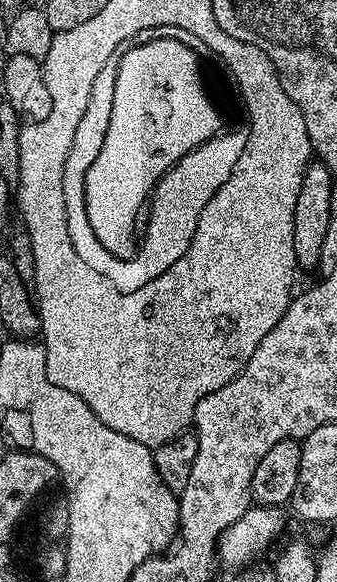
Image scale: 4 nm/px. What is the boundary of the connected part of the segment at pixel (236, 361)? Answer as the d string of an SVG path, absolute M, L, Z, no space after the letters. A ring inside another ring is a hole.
M55 32L55 33L52 33L52 35L51 35L51 47L50 47L50 48L49 48L49 52L48 52L48 53L47 53L47 56L46 56L46 59L45 59L45 77L46 77L46 79L47 79L47 84L48 84L48 87L49 87L49 89L50 89L50 91L51 91L51 104L50 104L50 107L49 107L49 109L48 109L48 111L47 111L47 113L46 113L46 114L44 114L44 115L42 115L42 117L40 117L40 118L39 118L39 119L38 119L38 120L31 120L31 121L28 121L28 122L31 122L31 123L29 123L29 124L28 124L28 126L26 126L26 125L24 125L24 126L23 126L23 127L22 127L22 129L20 129L20 132L19 132L19 189L18 189L18 191L17 191L17 214L18 214L18 217L19 217L19 218L20 218L20 219L21 219L21 221L22 221L22 224L23 224L23 229L24 229L24 230L26 230L26 232L27 232L27 235L28 235L28 236L29 236L29 240L30 240L30 241L31 241L31 247L32 247L32 248L33 248L33 268L34 268L34 269L35 269L35 301L36 301L36 303L37 303L37 305L38 305L38 308L39 308L39 324L40 324L40 327L41 327L41 341L42 341L42 343L43 343L43 347L44 347L44 348L45 348L45 352L46 352L46 353L47 353L47 355L46 355L46 356L45 356L45 364L46 364L46 365L47 365L47 375L48 375L48 376L49 376L49 380L50 380L50 381L51 381L51 382L52 382L52 383L53 383L53 384L57 384L57 388L65 388L65 392L73 392L73 396L81 396L81 400L85 400L85 404L89 404L89 408L90 408L90 409L91 409L91 411L92 411L92 412L93 412L93 413L94 413L94 414L95 414L95 415L96 415L96 416L97 416L97 420L101 420L101 424L105 424L105 425L106 425L106 426L108 426L108 427L109 427L109 428L113 428L113 432L121 432L121 436L129 436L129 437L130 437L130 438L132 438L132 439L133 439L133 440L137 440L137 444L145 444L145 445L146 445L146 446L150 446L150 447L152 447L152 448L154 448L154 447L156 447L156 446L160 446L160 445L161 445L161 444L165 444L165 443L166 443L166 442L168 442L168 441L169 441L169 440L173 440L173 439L174 439L174 438L176 438L176 436L178 436L178 434L181 434L181 433L184 433L184 431L186 431L186 430L187 430L187 429L188 429L188 427L190 427L190 426L191 426L191 425L192 425L192 423L194 423L194 421L195 421L195 413L196 413L196 412L197 412L197 404L201 404L201 400L205 400L205 396L209 396L209 392L217 392L217 388L221 388L221 387L222 387L222 386L224 386L224 385L225 385L225 384L229 384L229 380L233 380L233 379L234 379L234 378L236 378L236 376L238 376L238 375L239 375L239 374L240 374L240 373L241 373L241 372L242 372L242 371L243 371L243 369L244 369L244 368L245 368L245 364L249 364L249 356L253 356L253 352L257 352L257 344L261 344L261 340L265 340L265 336L269 336L269 332L273 332L273 328L274 328L274 327L275 327L275 325L276 325L276 324L277 324L277 320L281 320L281 316L282 316L282 315L283 315L283 314L284 314L284 312L285 312L285 311L286 311L286 310L287 310L287 305L288 305L288 304L290 304L290 303L291 303L291 299L292 299L292 297L293 297L293 289L292 289L292 290L291 290L291 285L293 285L293 284L294 284L294 282L295 282L295 270L296 270L296 271L297 271L297 263L296 263L296 261L295 261L295 253L294 253L294 252L293 252L293 211L294 211L294 210L295 210L295 209L296 209L296 208L297 208L297 192L301 192L301 180L302 180L302 179L303 179L303 177L304 177L304 176L305 176L305 172L306 172L306 171L307 171L307 167L308 167L308 166L310 166L310 165L311 165L311 163L312 163L312 161L313 161L313 151L312 151L312 148L311 148L311 141L310 141L310 140L309 140L309 132L305 132L305 116L301 116L301 108L297 108L297 104L293 104L293 100L289 100L289 96L285 96L285 88L281 88L281 80L280 80L280 79L279 79L279 74L278 74L278 73L277 73L277 72L276 72L276 71L275 71L275 66L274 66L274 64L272 64L272 63L271 63L271 61L270 61L270 60L269 60L269 56L265 56L265 52L264 52L264 51L263 51L263 50L262 50L262 49L261 49L261 48L257 48L257 47L256 47L256 46L254 46L254 45L253 45L253 44L245 44L245 43L244 43L244 42L243 42L243 50L247 50L247 56L249 56L249 58L243 58L243 60L245 60L245 62L246 62L246 69L245 69L245 72L240 72L240 71L237 71L237 68L235 68L235 66L233 66L233 64L231 64L231 70L235 70L235 78L239 78L239 86L243 86L243 94L246 94L246 98L247 98L247 106L250 106L250 110L251 110L251 142L247 142L247 149L246 149L246 150L243 150L243 158L239 158L239 166L235 166L235 178L231 178L231 182L227 182L227 186L223 186L223 190L219 190L219 198L215 198L215 202L211 202L211 206L207 206L207 214L203 214L203 222L199 222L199 234L195 234L195 246L191 246L191 254L187 254L187 258L183 258L183 262L179 262L179 266L175 266L175 270L171 270L171 274L163 274L163 278L162 278L162 280L153 280L153 281L152 281L152 282L151 282L151 284L150 284L150 285L149 285L149 286L145 286L145 287L141 287L141 288L137 288L137 290L136 290L136 292L135 292L135 294L127 294L127 295L122 295L122 294L121 294L121 287L119 287L119 282L115 282L115 278L110 278L110 280L105 280L105 276L103 276L103 270L95 270L95 266L91 266L91 262L83 262L83 264L84 264L84 265L83 265L83 266L75 266L75 262L73 262L73 252L74 252L74 251L75 251L75 253L76 253L76 254L77 254L77 253L79 253L79 250L75 250L75 238L71 238L71 222L66 222L66 224L65 224L65 230L67 230L67 232L68 232L68 242L69 242L69 243L70 243L70 246L71 246L71 248L72 248L72 250L71 250L71 252L65 252L65 254L63 254L63 256L61 256L61 258L59 258L59 190L60 190L60 189L61 189L61 187L62 187L62 176L60 176L60 174L59 174L59 42L60 42L60 41L61 41L61 39L63 39L63 35L62 35L62 33L59 33L59 32Z

